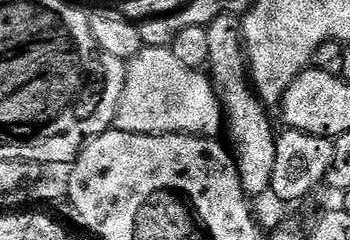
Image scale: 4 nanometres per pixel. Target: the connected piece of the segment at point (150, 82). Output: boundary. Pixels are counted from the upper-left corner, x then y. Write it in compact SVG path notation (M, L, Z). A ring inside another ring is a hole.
M145 46L140 53L136 54L126 66L126 80L122 88L122 96L118 100L118 112L116 113L115 129L122 132L134 132L135 134L195 134L205 138L216 138L219 130L222 130L222 107L220 104L220 96L216 93L216 87L207 73L191 70L186 68L174 55L171 49L162 46Z

